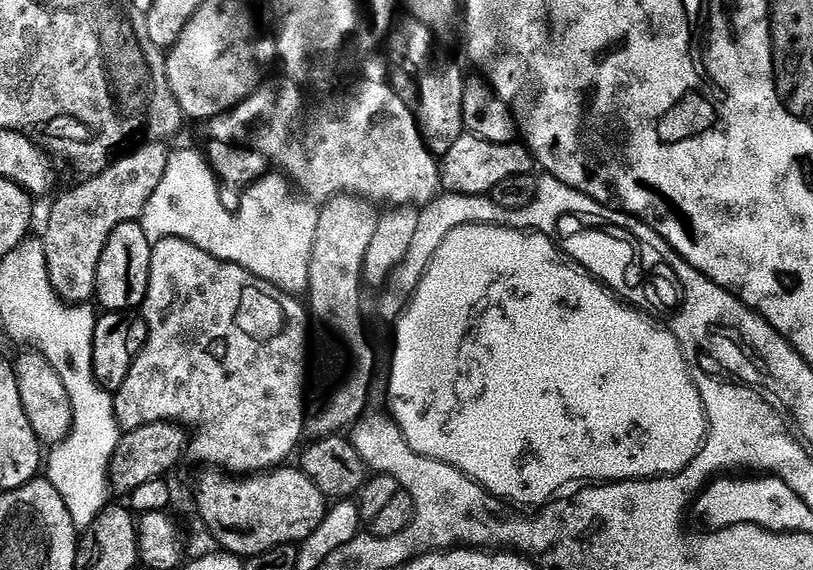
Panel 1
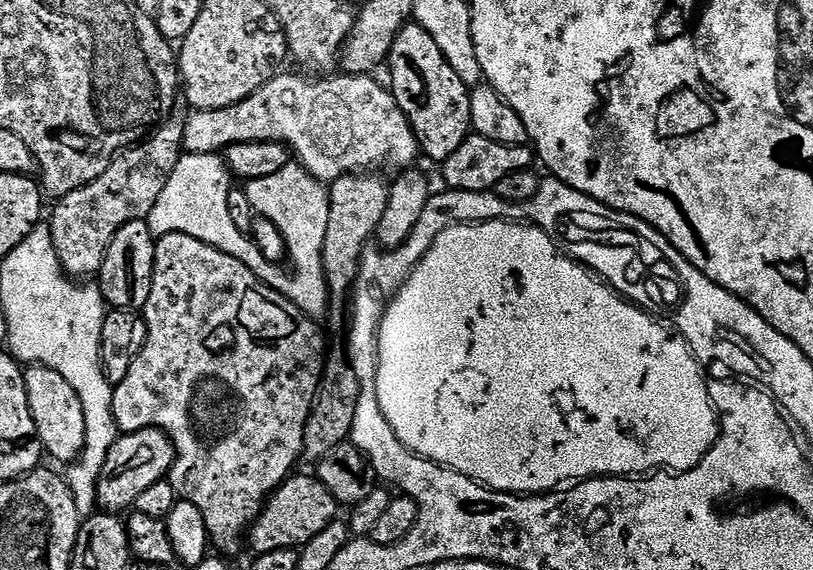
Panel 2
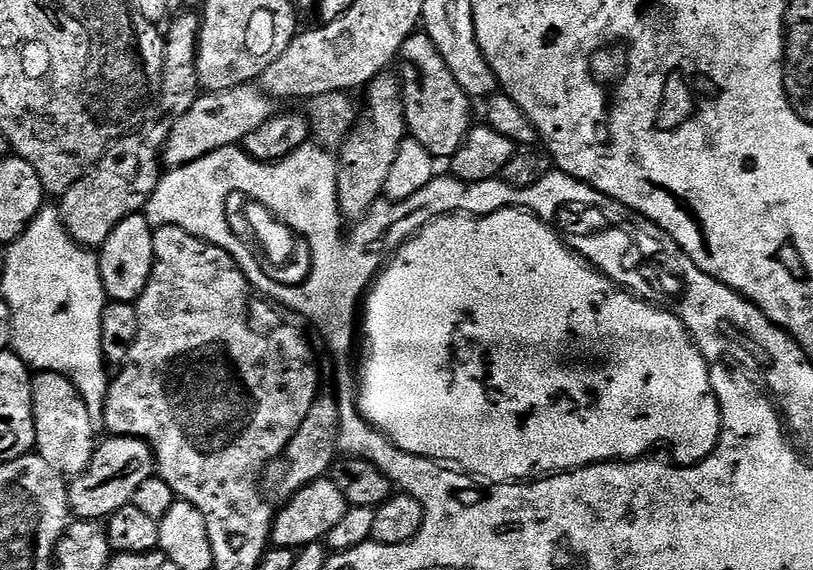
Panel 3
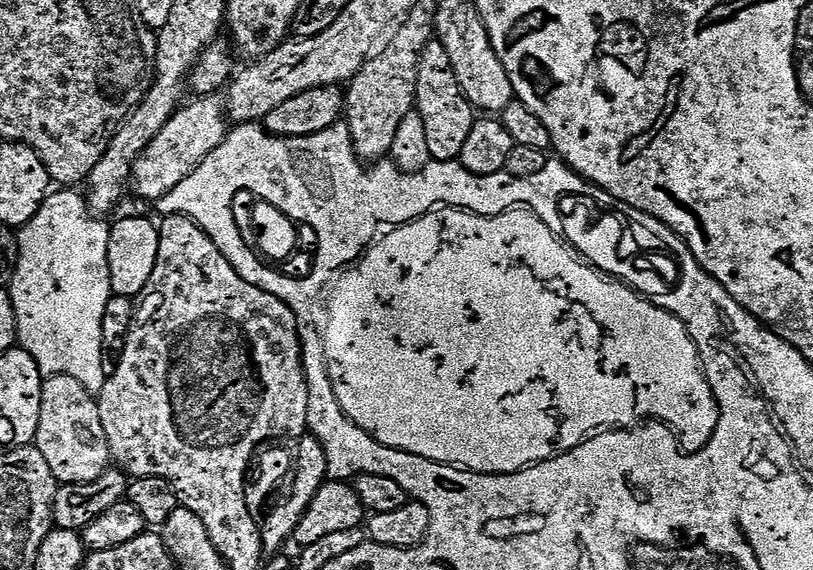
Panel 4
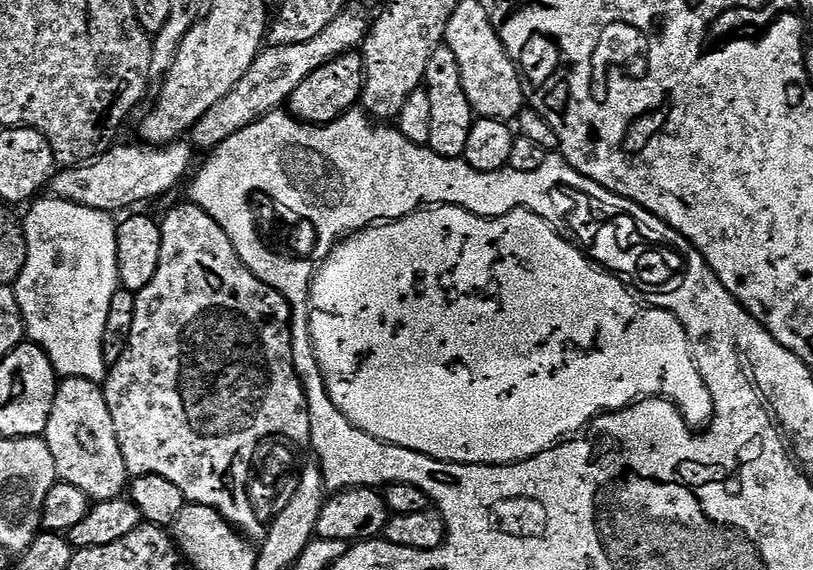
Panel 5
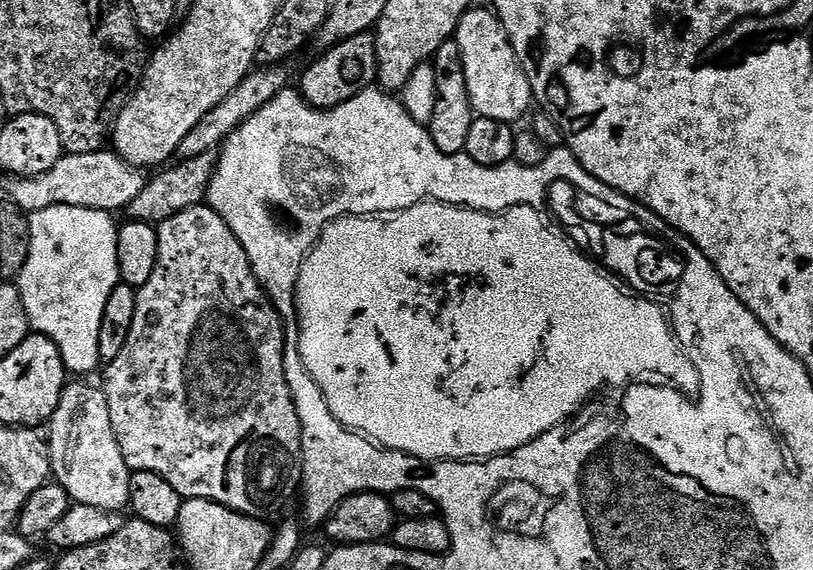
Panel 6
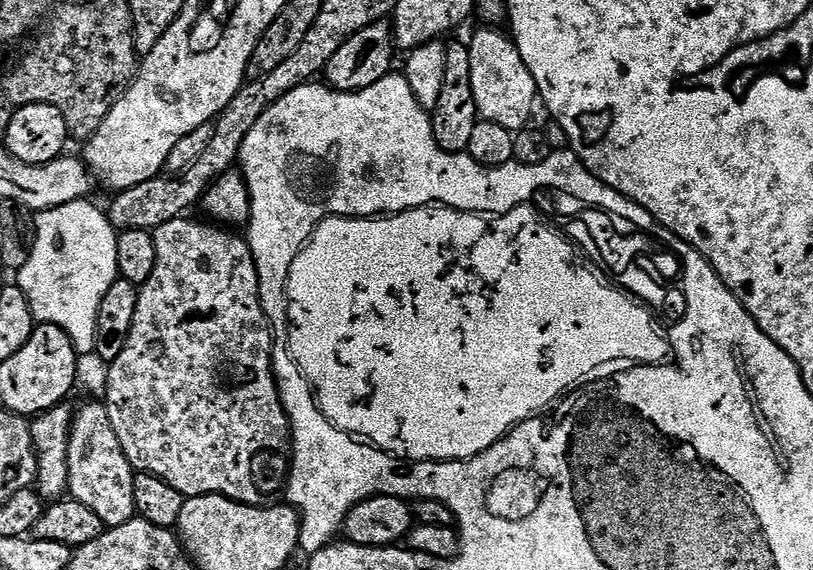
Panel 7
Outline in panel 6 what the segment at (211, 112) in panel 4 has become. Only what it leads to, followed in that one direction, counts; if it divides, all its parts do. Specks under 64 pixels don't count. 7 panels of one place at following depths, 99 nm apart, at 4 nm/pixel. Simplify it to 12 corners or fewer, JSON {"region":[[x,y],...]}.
{"region":[[112,150],[8,178],[23,212],[127,209],[146,176]]}

